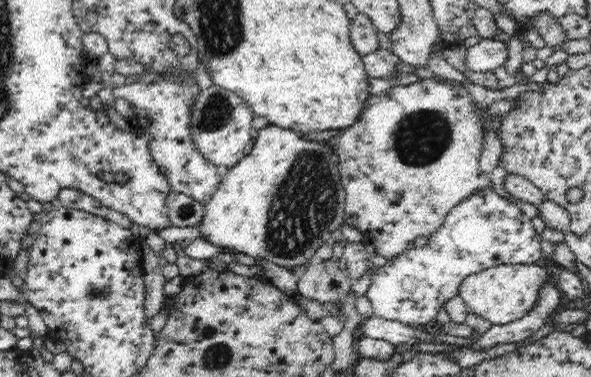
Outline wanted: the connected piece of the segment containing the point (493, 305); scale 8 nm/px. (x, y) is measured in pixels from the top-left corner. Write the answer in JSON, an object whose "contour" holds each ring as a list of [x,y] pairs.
{"contour":[[[537,264],[498,265],[467,277],[467,279],[461,283],[459,296],[464,299],[469,311],[481,315],[481,317],[487,319],[487,321],[490,321],[492,324],[505,325],[506,323],[511,323],[512,321],[525,317],[525,315],[536,306],[541,289],[543,289],[547,283],[554,282],[554,276],[549,274],[547,268],[540,267]]]}

